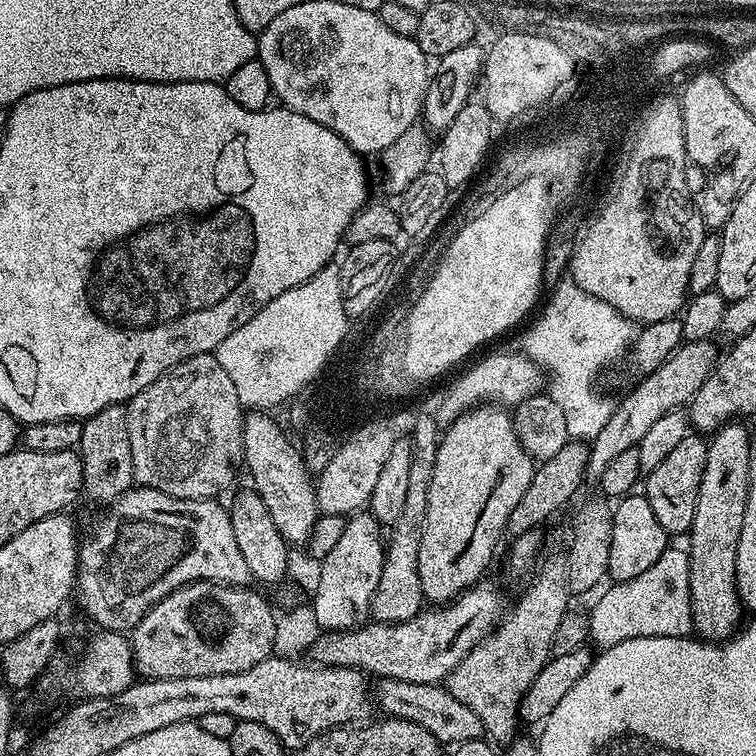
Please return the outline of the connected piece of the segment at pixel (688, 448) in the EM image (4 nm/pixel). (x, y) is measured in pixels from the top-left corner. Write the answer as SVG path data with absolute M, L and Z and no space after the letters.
M689 434L682 438L682 442L678 442L678 447L653 472L647 473L646 483L642 488L643 495L650 502L650 510L654 510L654 518L662 522L669 534L687 533L691 529L694 506L698 506L698 486L702 486L702 470L706 470L707 449L708 440L703 435Z

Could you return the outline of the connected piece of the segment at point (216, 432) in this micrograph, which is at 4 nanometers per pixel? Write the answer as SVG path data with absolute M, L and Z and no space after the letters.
M203 352L174 365L126 407L137 485L187 500L211 500L242 472L246 409L215 355Z

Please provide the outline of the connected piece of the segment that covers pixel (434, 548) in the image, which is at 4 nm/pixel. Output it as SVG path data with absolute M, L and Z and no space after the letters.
M503 407L471 408L451 421L440 438L434 474L430 478L422 542L418 546L418 578L422 578L422 594L425 601L436 606L456 599L483 577L480 575L487 570L500 535L505 535L510 510L522 502L522 494L526 494L526 486L530 486L534 461L520 444L513 417L500 408Z

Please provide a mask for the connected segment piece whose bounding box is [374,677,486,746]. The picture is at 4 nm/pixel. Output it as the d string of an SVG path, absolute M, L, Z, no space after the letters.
M381 677L374 686L374 700L393 719L412 721L422 726L437 743L447 746L465 744L468 741L481 739L486 732L484 723L470 707L455 699L447 687L437 684L402 682L401 679Z

